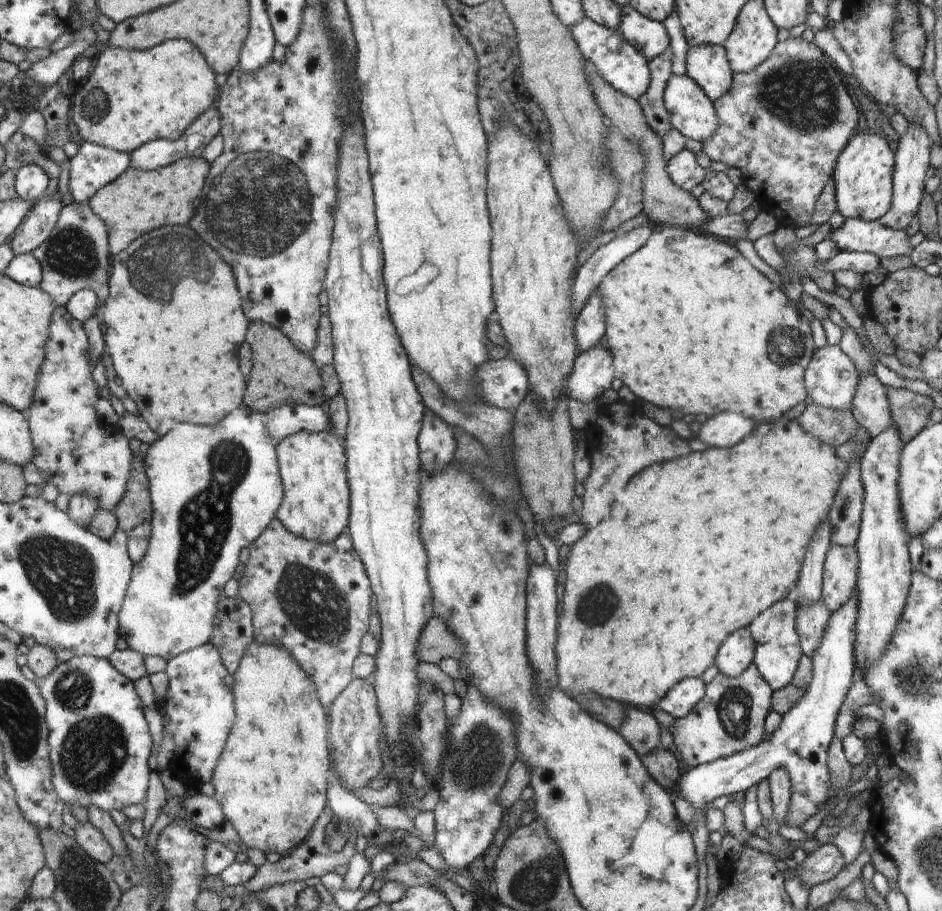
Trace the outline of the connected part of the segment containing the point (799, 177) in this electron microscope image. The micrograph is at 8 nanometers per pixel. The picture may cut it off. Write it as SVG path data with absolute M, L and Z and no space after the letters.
M788 39L783 42L780 41L778 46L771 52L771 55L754 70L736 73L734 86L731 87L731 90L714 102L715 107L718 109L719 120L722 122L722 126L719 127L719 130L716 131L716 134L711 139L702 140L702 152L714 162L723 162L732 168L738 168L741 172L742 182L748 187L750 192L754 193L755 200L762 205L768 202L769 210L775 215L780 226L786 227L800 224L801 227L808 225L815 214L816 203L819 200L820 193L828 180L834 175L839 154L849 143L848 140L854 134L854 128L858 124L860 114L856 106L852 104L850 97L844 82L842 82L842 78L840 78L840 74L838 74L838 70L834 68L834 62L826 64L826 56L824 56L824 52L820 48L788 48Z

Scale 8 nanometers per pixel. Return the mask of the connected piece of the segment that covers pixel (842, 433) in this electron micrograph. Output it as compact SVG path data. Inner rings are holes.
M808 404L797 418L807 432L832 448L856 436L858 427L850 410L832 410L818 404Z

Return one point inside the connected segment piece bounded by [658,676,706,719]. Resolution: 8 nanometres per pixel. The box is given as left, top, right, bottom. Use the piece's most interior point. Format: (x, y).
(682, 698)

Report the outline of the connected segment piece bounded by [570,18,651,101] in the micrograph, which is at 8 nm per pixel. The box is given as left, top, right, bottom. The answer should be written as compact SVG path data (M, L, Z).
M590 18L582 19L578 24L571 26L575 35L576 44L579 44L580 52L586 62L590 61L594 69L610 86L638 101L638 98L647 91L651 84L650 62L647 57L637 50L628 40L620 34L618 29L606 28L596 24Z

